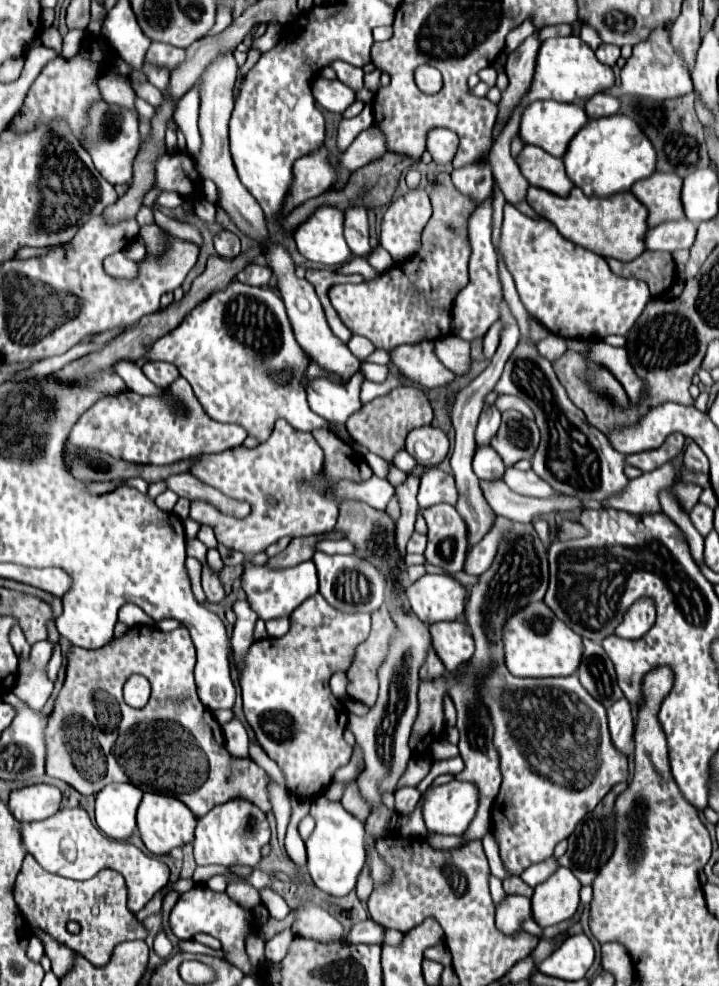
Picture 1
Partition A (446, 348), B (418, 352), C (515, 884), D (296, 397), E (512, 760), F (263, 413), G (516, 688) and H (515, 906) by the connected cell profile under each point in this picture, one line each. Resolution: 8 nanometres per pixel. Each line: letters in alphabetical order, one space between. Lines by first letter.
A
B
C
D F
E G
H

